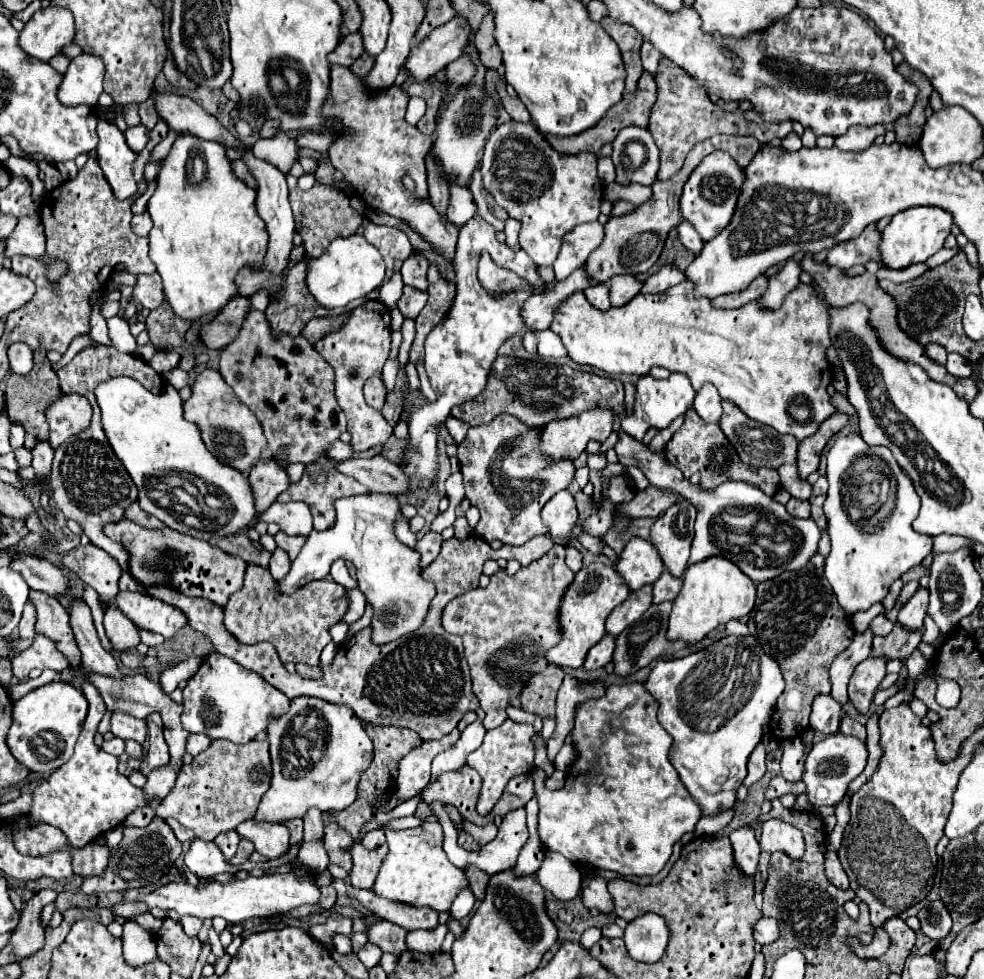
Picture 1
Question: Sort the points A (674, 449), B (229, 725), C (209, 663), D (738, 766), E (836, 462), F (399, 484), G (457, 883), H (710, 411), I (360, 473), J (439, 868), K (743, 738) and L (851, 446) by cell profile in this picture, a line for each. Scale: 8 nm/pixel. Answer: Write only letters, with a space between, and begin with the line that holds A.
A
B C
D K
E L
F I
G J
H

